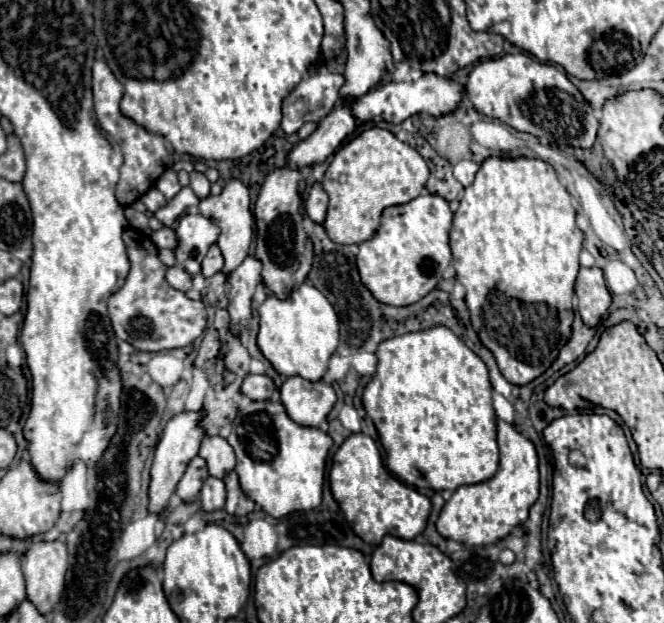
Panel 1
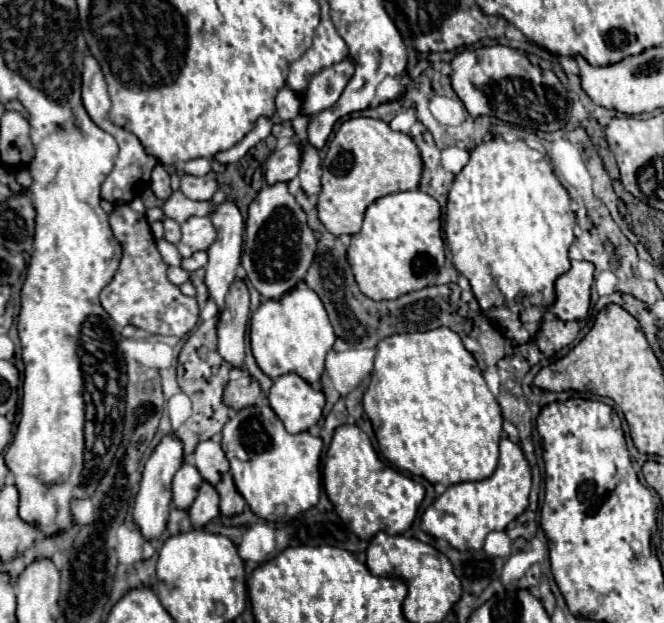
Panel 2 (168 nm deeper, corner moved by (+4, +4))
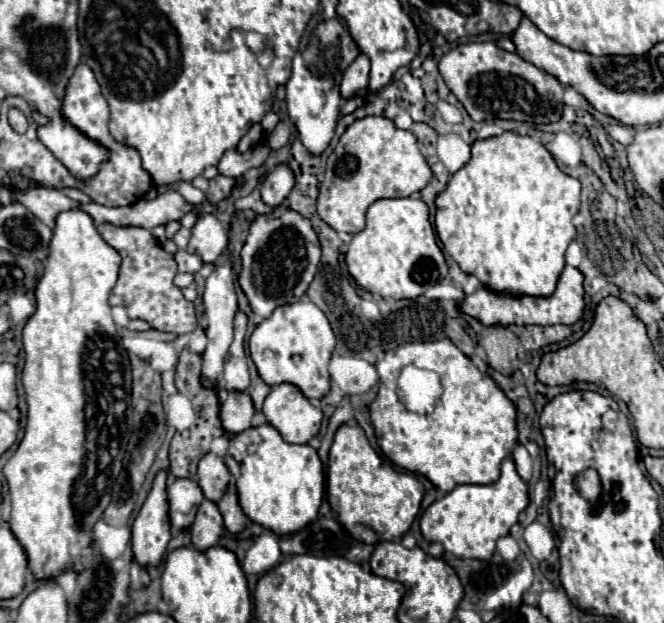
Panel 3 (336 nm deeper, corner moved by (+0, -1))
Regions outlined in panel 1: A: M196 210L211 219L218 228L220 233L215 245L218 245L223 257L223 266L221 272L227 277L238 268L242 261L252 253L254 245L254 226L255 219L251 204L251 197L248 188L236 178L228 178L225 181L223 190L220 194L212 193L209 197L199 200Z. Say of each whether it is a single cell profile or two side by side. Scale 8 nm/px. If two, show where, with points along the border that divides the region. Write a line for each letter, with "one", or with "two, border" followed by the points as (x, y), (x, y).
A: one

